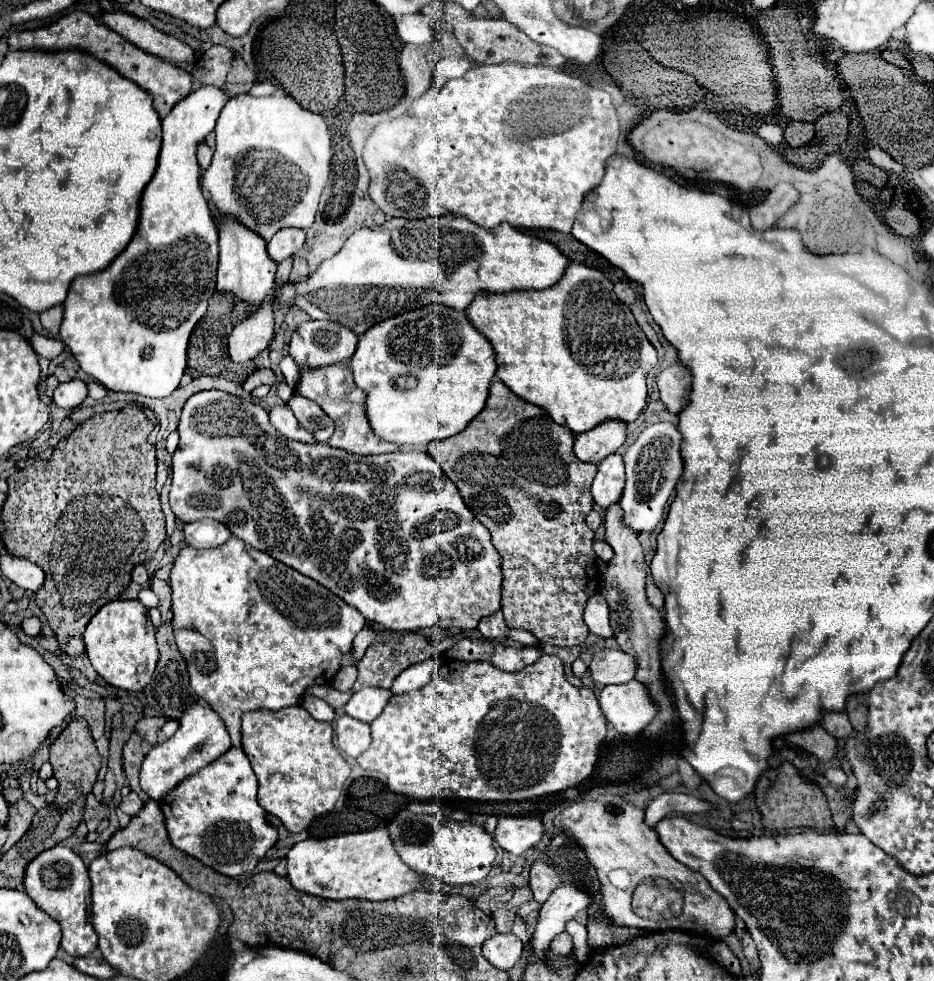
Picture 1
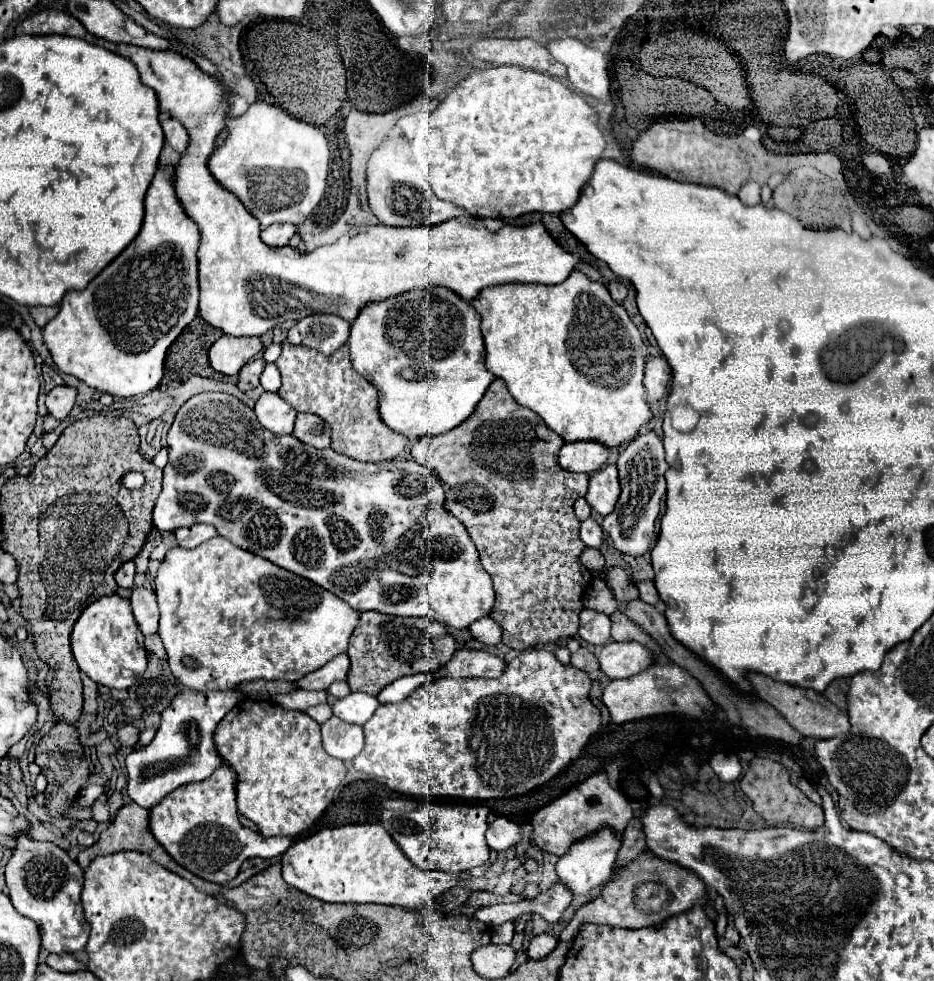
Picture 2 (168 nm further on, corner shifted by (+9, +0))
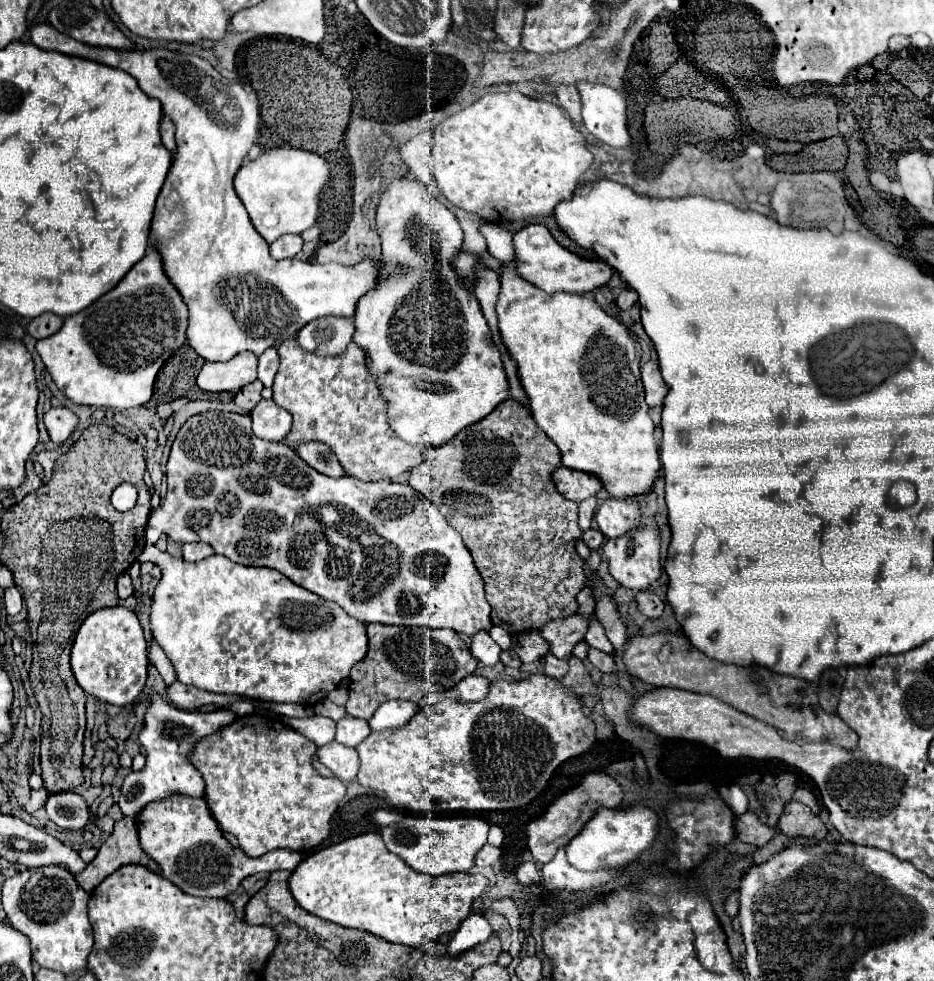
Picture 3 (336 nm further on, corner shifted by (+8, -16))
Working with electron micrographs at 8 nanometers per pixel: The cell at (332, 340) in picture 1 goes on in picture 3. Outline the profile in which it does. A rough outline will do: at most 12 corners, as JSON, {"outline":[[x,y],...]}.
{"outline":[[318,318],[298,332],[300,348],[340,356],[354,336],[346,318]]}

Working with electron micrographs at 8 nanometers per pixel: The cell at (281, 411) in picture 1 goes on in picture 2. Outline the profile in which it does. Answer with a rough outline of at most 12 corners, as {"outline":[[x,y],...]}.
{"outline":[[263,392],[257,420],[273,434],[291,434],[297,410]]}

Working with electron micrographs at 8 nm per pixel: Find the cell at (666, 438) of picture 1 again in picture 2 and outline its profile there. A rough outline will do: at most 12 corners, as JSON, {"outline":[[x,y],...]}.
{"outline":[[641,434],[617,460],[621,496],[603,530],[621,554],[655,540],[669,464]]}

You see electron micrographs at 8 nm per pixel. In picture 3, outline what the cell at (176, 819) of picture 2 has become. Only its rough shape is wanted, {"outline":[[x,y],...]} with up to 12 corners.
{"outline":[[204,798],[136,816],[140,846],[186,894],[226,898],[300,852],[236,850]]}

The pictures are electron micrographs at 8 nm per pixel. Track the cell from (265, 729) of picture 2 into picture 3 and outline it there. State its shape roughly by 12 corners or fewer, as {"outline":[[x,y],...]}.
{"outline":[[248,714],[194,746],[240,850],[304,852],[346,794],[316,746]]}

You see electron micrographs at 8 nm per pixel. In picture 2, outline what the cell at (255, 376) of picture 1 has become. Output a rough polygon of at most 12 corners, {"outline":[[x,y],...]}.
{"outline":[[263,358],[251,360],[239,370],[237,386],[249,392],[259,386],[265,368]]}

